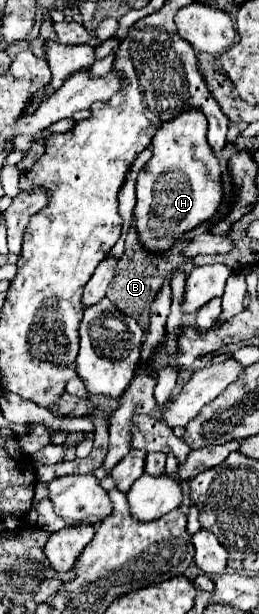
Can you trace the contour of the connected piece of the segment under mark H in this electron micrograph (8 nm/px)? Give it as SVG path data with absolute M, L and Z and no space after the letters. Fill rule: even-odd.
M192 109L164 123L152 139L154 155L138 173L138 203L134 207L140 243L152 255L166 253L188 231L210 221L224 201L222 169L206 141L206 131L206 117Z

